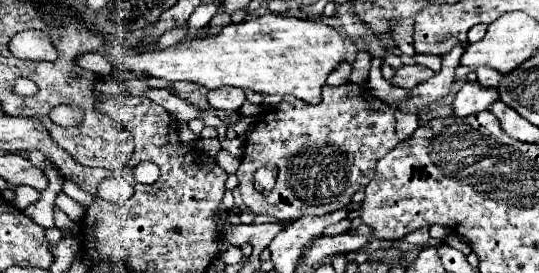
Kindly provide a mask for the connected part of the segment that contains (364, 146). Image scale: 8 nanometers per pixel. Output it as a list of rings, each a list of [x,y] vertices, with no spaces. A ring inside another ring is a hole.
[[[455,46],[443,56],[441,72],[415,86],[411,96],[401,103],[381,102],[369,88],[351,82],[341,86],[325,84],[323,100],[315,106],[293,96],[283,96],[275,108],[259,114],[253,132],[245,140],[245,154],[237,178],[241,180],[239,190],[247,210],[275,220],[297,220],[305,214],[319,216],[349,206],[351,196],[373,180],[379,156],[385,156],[399,144],[395,134],[395,112],[419,112],[421,104],[425,110],[441,102],[451,90],[455,68],[463,52],[463,46]],[[269,162],[277,164],[279,178],[275,190],[263,196],[253,188],[253,172]]]

